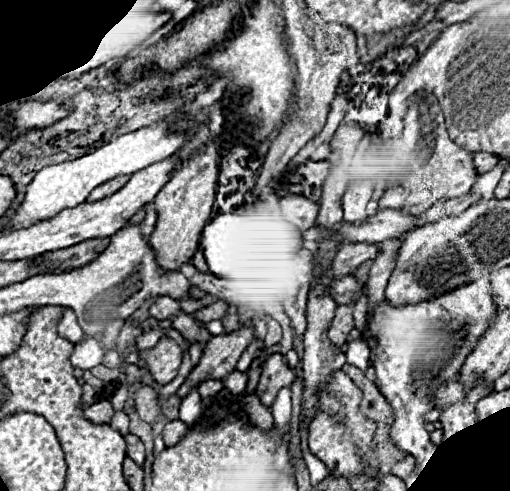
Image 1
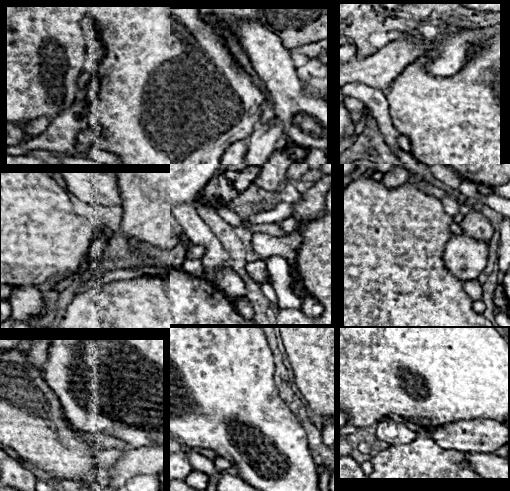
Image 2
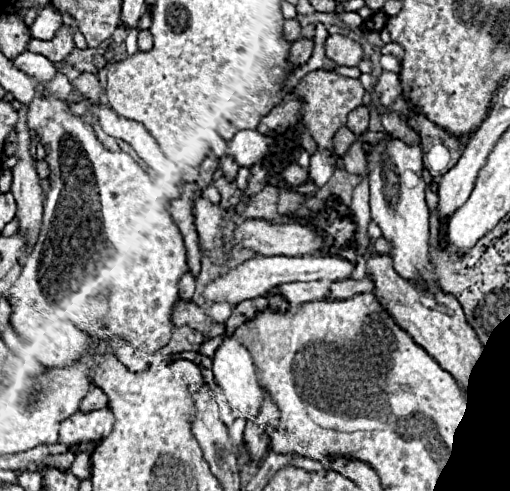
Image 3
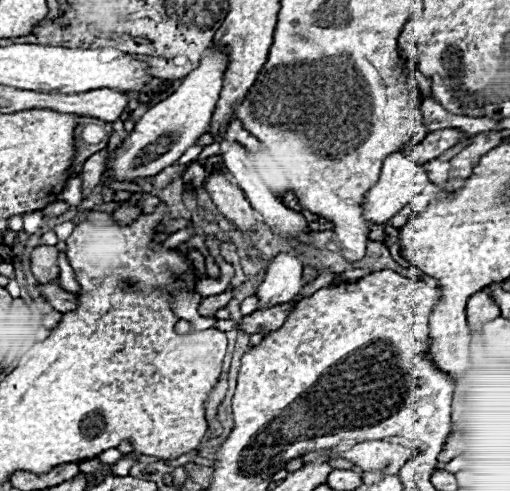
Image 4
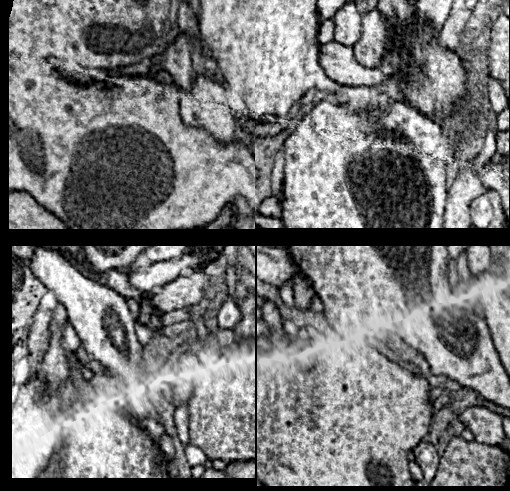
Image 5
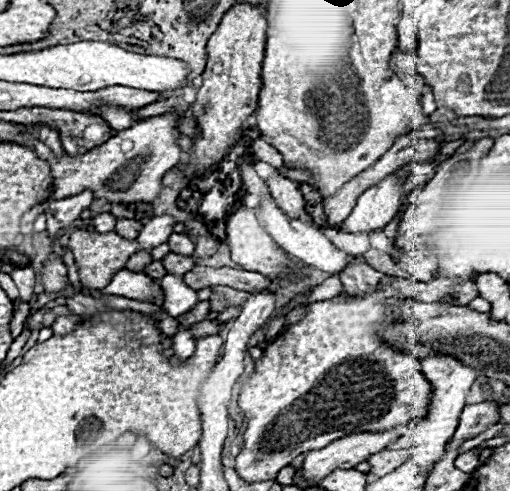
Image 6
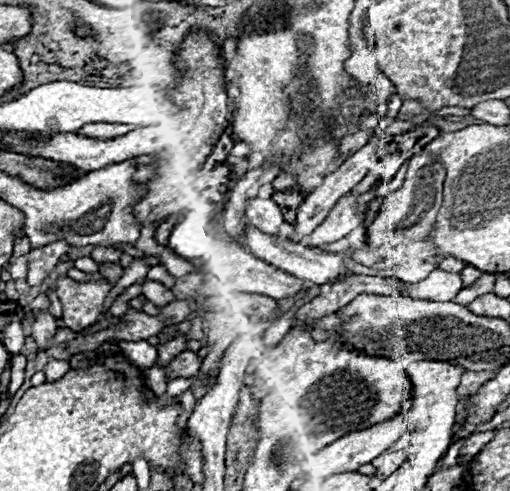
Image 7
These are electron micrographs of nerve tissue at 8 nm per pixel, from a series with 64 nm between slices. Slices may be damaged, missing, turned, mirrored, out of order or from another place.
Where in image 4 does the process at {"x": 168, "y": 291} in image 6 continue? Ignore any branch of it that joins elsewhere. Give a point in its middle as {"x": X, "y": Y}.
{"x": 185, "y": 306}

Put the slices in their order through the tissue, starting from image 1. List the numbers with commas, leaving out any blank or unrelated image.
1, 7, 6, 3, 4, 5, 2

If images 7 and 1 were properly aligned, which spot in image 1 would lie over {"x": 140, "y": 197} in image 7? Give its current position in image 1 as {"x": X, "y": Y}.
{"x": 165, "y": 238}

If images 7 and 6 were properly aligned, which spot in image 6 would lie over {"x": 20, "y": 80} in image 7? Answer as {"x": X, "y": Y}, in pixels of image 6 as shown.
{"x": 57, "y": 35}

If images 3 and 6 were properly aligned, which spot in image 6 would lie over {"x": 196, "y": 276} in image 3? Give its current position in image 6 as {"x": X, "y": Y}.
{"x": 319, "y": 281}

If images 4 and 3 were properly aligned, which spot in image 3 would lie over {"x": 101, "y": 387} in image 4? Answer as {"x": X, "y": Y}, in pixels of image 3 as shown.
{"x": 207, "y": 48}

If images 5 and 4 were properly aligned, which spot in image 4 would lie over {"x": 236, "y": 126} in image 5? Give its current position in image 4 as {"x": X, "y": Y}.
{"x": 396, "y": 209}

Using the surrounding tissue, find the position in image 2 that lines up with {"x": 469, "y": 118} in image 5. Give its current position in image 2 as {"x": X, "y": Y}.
{"x": 51, "y": 455}

